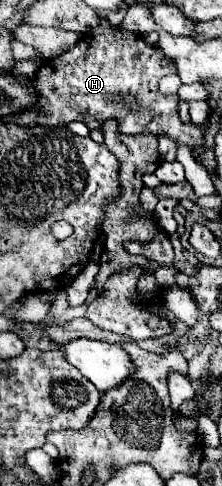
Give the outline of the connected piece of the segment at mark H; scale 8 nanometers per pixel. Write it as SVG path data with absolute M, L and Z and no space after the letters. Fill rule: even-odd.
M92 28L84 38L64 52L62 56L50 60L46 66L42 66L34 76L34 86L40 90L40 108L30 108L24 114L16 116L18 124L44 124L44 126L64 126L72 120L84 122L90 130L100 130L102 122L112 118L118 122L118 130L122 134L168 134L178 144L188 144L190 148L198 148L204 144L204 132L206 128L194 126L194 124L182 124L178 116L178 96L166 96L158 90L158 82L166 74L176 74L174 60L170 66L164 66L162 60L166 58L164 50L160 46L152 46L144 40L142 34L124 30L124 28Z

